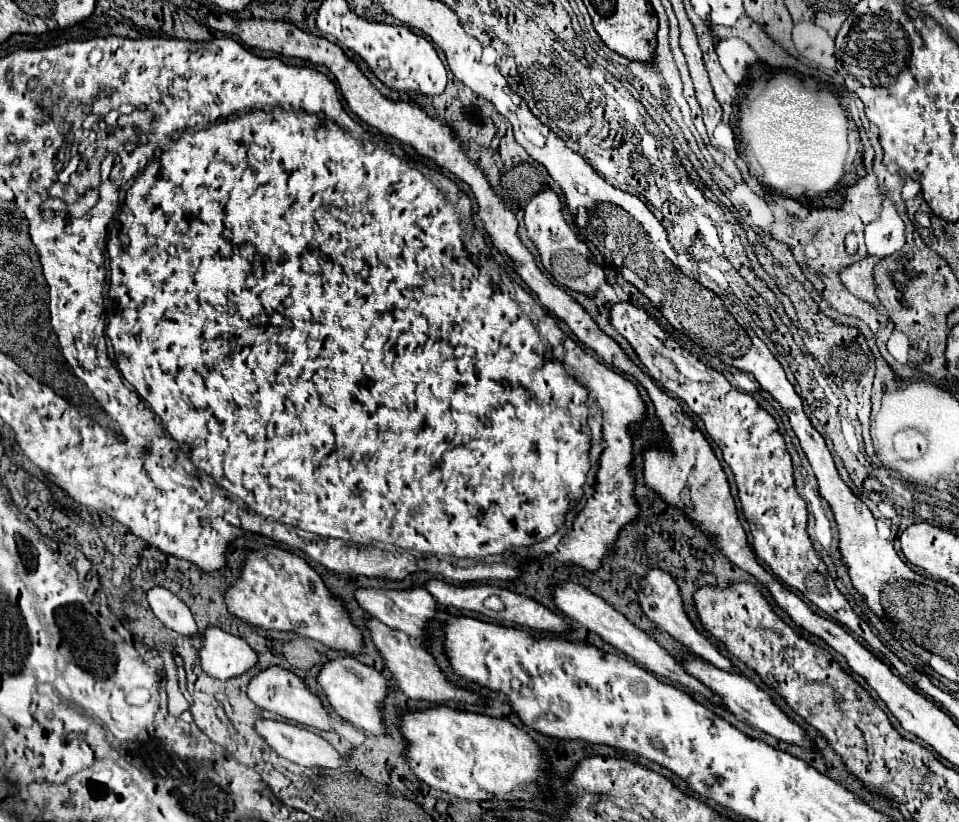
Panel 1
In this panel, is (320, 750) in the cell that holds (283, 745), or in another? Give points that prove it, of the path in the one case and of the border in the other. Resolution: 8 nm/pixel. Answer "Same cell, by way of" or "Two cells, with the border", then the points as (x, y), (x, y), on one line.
Same cell, by way of (301, 750)

